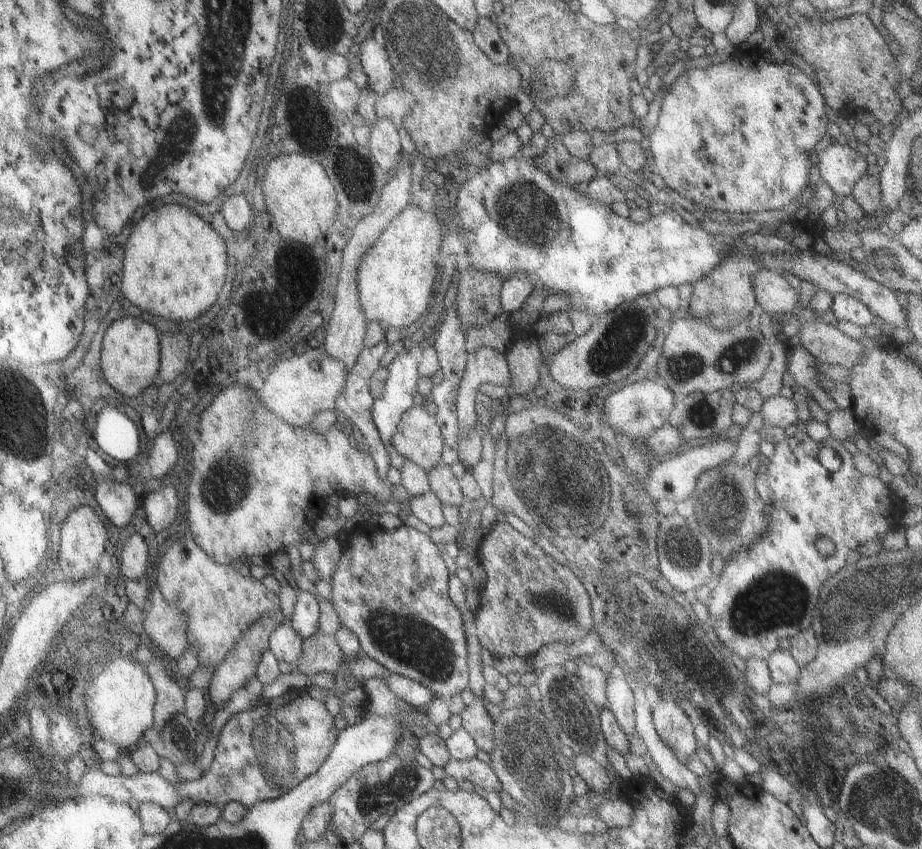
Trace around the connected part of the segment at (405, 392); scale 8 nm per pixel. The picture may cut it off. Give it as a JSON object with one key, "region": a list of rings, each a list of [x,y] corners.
{"region":[[[415,351],[398,352],[393,357],[393,360],[387,364],[387,378],[385,384],[381,388],[381,394],[372,400],[370,408],[370,416],[375,428],[377,429],[379,438],[387,452],[391,449],[391,436],[397,428],[397,423],[403,412],[407,408],[411,408],[418,403],[416,397],[417,379],[420,377],[416,369],[417,355]]]}

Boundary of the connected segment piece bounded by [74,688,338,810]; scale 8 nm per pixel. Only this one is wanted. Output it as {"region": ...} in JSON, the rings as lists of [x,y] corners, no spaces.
{"region":[[[291,688],[291,690],[286,690],[283,694],[274,696],[271,700],[268,700],[266,703],[261,703],[257,705],[256,708],[252,710],[247,710],[239,713],[235,713],[224,723],[222,728],[219,731],[217,736],[217,742],[215,744],[213,750],[213,758],[211,760],[211,765],[207,768],[207,772],[205,774],[199,775],[194,781],[180,781],[176,783],[171,783],[165,781],[161,775],[158,773],[139,773],[137,772],[135,775],[126,776],[111,776],[102,773],[99,769],[85,769],[85,773],[81,776],[78,782],[75,782],[76,787],[76,796],[105,796],[105,798],[109,798],[109,800],[116,800],[117,802],[122,802],[123,804],[129,804],[129,802],[134,802],[140,805],[142,802],[150,802],[156,804],[159,808],[163,808],[163,810],[169,810],[169,808],[175,808],[175,806],[182,802],[183,804],[199,804],[199,802],[211,802],[211,804],[215,804],[217,808],[221,808],[224,804],[228,802],[237,802],[237,804],[241,804],[241,806],[245,806],[246,809],[251,808],[253,804],[260,803],[261,800],[275,800],[279,798],[279,796],[283,796],[286,792],[289,792],[294,786],[297,786],[304,778],[307,778],[310,774],[313,774],[320,766],[323,764],[325,758],[327,758],[327,754],[329,754],[329,750],[333,743],[336,740],[336,736],[338,731],[335,730],[335,726],[333,725],[333,718],[329,715],[329,712],[325,709],[324,702],[319,702],[319,700],[313,700],[309,694],[307,694],[306,689],[298,689]]]}

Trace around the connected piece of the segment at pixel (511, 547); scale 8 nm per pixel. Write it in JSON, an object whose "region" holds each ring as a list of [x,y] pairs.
{"region":[[[496,521],[478,544],[478,562],[485,571],[485,584],[479,591],[479,604],[472,613],[475,634],[481,647],[493,657],[520,656],[529,659],[544,644],[581,640],[593,629],[589,598],[583,585],[567,567],[543,553],[534,541],[519,534],[507,522]]]}

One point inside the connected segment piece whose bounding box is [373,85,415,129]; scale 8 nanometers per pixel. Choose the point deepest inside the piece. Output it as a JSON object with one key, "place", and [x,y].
{"place":[392,105]}

